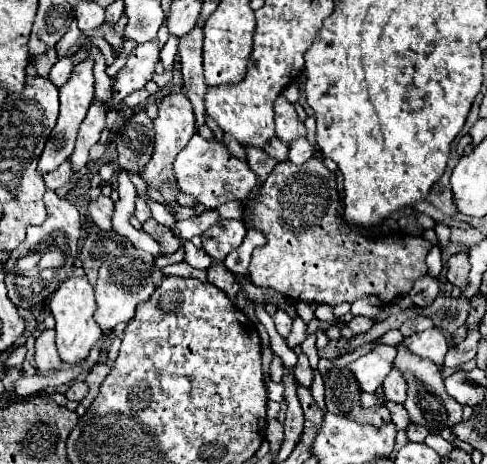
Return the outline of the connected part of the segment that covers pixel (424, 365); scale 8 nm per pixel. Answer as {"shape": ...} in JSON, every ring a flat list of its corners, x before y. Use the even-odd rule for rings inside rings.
{"shape":[[398,345,398,355,394,359,394,367,404,371,404,377,408,381,408,399,404,401,404,407,410,415,412,423,426,425,432,431,440,431,440,417,444,417,444,425,452,427,462,421,462,405,446,393,444,379,440,375,440,367,430,363,428,359,418,359,416,355,410,355,410,351,402,351,402,345]]}

